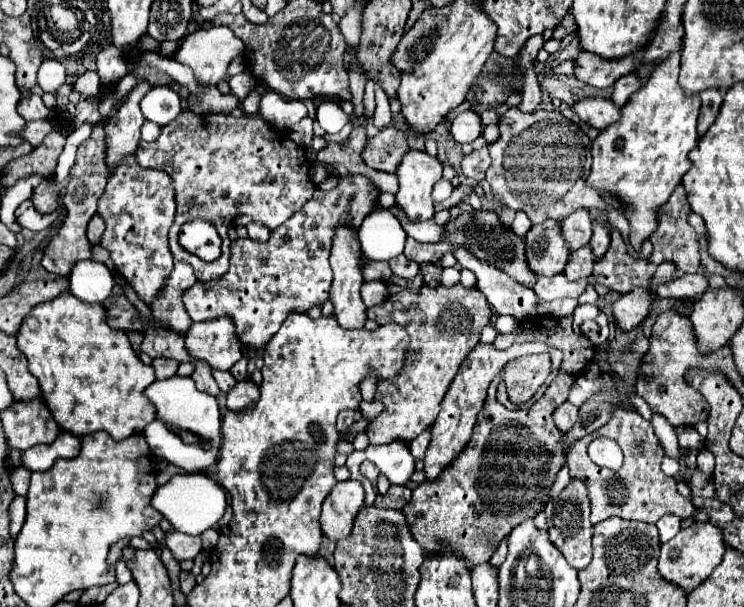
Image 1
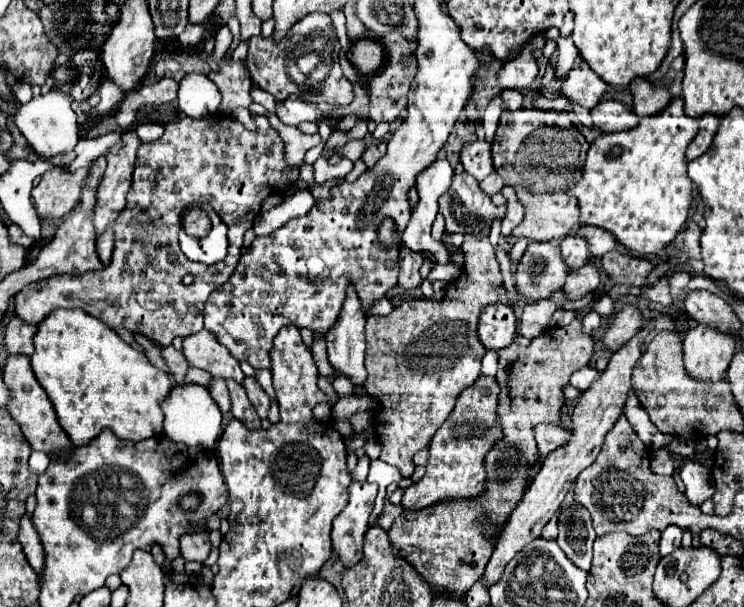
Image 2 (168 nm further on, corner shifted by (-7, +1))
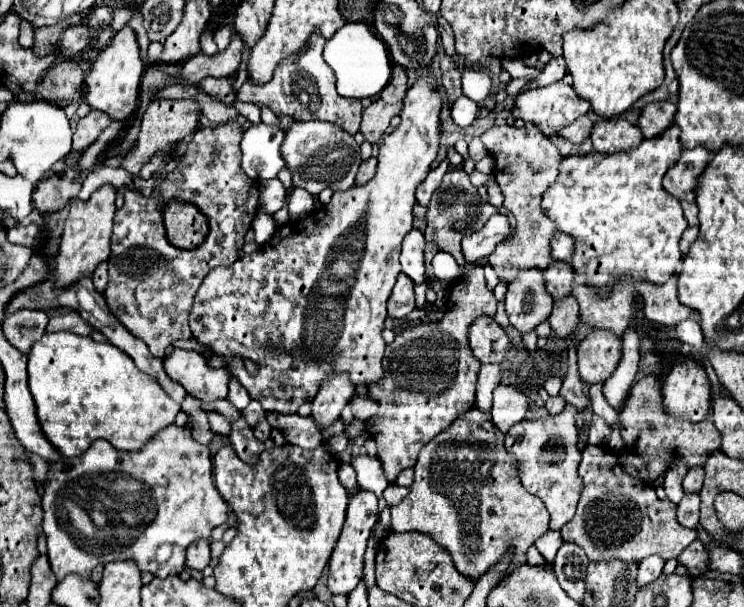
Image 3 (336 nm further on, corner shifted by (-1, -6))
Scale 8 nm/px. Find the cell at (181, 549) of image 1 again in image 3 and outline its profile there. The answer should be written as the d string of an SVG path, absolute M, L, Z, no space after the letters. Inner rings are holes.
M196 541L192 547L188 547L186 555L186 567L202 571L210 563L210 541Z

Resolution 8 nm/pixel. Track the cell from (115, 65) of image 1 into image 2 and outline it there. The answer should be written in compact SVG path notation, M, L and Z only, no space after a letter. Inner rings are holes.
M104 78L104 82L100 84L98 88L98 94L102 98L102 102L98 104L98 108L92 110L92 116L104 116L104 114L110 114L124 98L122 90L118 84L114 84L110 78Z

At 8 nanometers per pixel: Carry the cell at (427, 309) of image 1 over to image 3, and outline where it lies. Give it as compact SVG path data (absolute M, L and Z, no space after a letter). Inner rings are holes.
M466 265L460 284L454 287L449 291L442 321L430 325L414 323L396 335L384 355L384 367L390 369L376 387L368 389L368 395L376 399L380 409L378 415L366 423L366 431L370 431L376 441L378 459L382 461L390 483L394 483L402 469L414 467L420 449L428 441L448 429L452 421L474 405L480 361L470 351L468 329L482 315L494 317L496 299L492 291L486 289L482 265Z

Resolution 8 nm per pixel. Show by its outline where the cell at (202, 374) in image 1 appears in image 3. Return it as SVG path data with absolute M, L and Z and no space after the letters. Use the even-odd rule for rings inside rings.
M208 413L208 421L210 421L210 427L212 427L214 433L218 433L218 435L230 435L232 427L226 421L224 415L220 415L220 413Z

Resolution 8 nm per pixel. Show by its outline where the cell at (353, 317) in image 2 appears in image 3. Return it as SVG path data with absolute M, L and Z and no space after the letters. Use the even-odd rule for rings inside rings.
M338 375L324 379L316 399L312 401L310 417L314 419L316 427L328 429L330 425L334 425L340 419L342 409L352 395L354 395L354 387L352 383L348 383L348 377Z

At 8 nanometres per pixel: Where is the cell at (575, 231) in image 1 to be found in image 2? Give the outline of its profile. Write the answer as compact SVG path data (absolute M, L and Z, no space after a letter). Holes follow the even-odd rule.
M570 234L566 236L562 242L560 242L560 248L562 248L562 256L568 264L570 270L578 270L582 264L586 264L588 260L588 244L586 244L586 238L584 236L578 236L578 234Z

